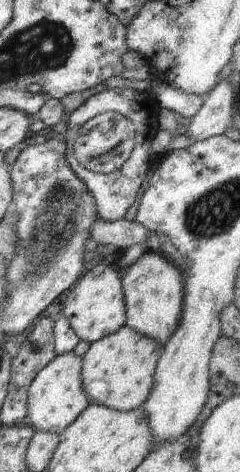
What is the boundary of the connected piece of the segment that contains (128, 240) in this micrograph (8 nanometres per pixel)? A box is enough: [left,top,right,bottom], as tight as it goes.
[89,216,150,251]

